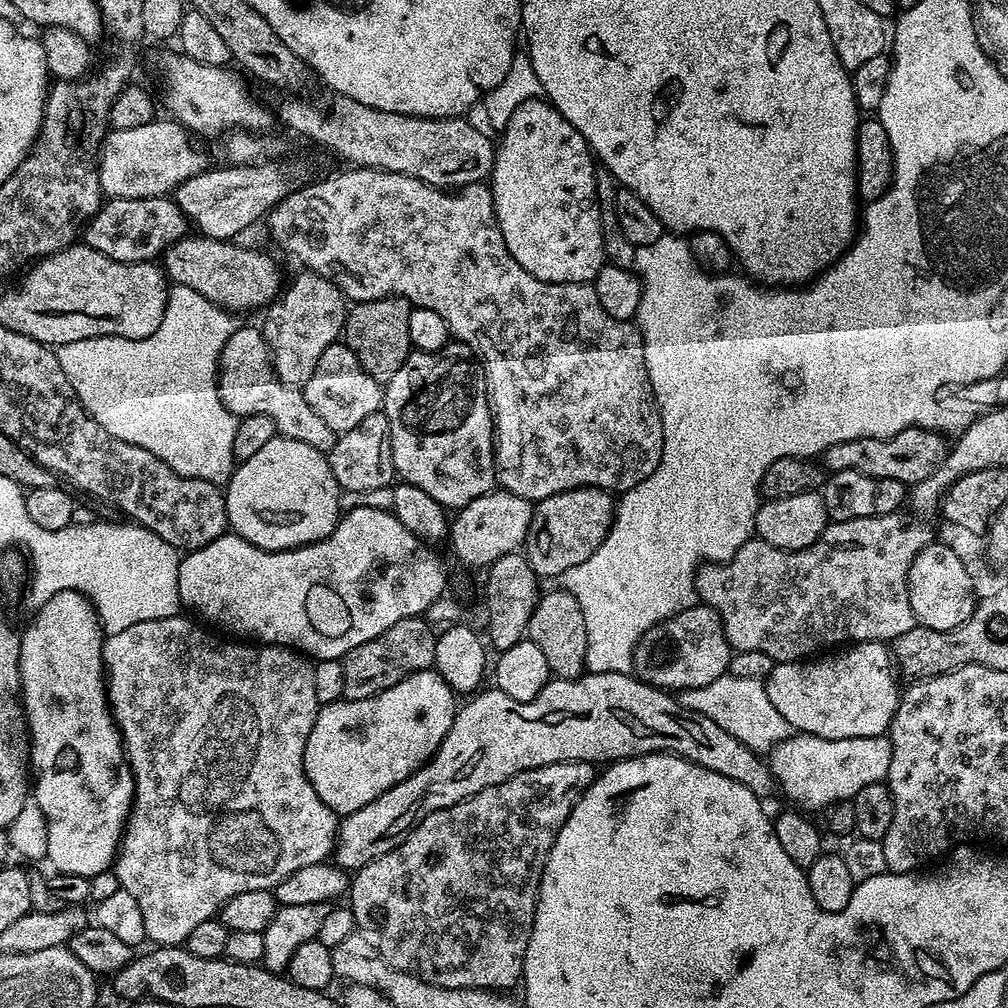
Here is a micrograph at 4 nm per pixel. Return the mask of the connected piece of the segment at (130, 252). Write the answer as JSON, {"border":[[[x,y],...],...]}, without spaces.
{"border":[[[151,196],[150,198],[108,198],[100,205],[82,229],[83,243],[98,250],[106,258],[114,258],[123,264],[143,264],[163,257],[164,252],[174,242],[189,235],[190,221],[184,211],[176,204],[175,199],[168,196]]]}

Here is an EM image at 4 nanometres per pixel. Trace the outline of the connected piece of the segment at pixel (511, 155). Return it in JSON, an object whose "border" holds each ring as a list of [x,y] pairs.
{"border":[[[535,98],[526,101],[514,110],[509,124],[503,129],[500,137],[502,137],[500,144],[498,140],[494,148],[490,187],[492,190],[492,205],[496,211],[496,225],[499,226],[502,238],[506,242],[506,250],[510,250],[510,254],[514,254],[514,262],[518,262],[518,266],[522,266],[522,270],[526,270],[530,275],[542,282],[550,282],[551,284],[586,284],[595,281],[598,270],[604,267],[606,263],[604,259],[604,235],[600,229],[600,206],[596,199],[596,174],[598,168],[594,163],[592,150],[582,138],[582,134],[578,134],[578,130],[574,130],[574,126],[570,126],[570,122],[566,122],[566,118],[562,118],[562,114],[558,114],[558,110],[552,107],[547,99]]]}

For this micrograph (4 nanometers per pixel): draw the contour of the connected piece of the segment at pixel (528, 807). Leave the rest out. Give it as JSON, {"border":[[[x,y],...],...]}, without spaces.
{"border":[[[567,760],[550,766],[538,766],[534,770],[526,770],[514,774],[514,778],[506,778],[506,782],[498,782],[494,786],[486,786],[478,794],[466,798],[449,808],[438,810],[427,816],[420,824],[416,825],[399,845],[386,854],[374,858],[364,868],[359,869],[350,880],[350,907],[356,919],[356,927],[363,935],[367,936],[376,948],[376,954],[400,972],[411,972],[419,976],[428,984],[439,988],[486,988],[489,990],[512,990],[521,983],[524,974],[524,955],[526,946],[530,942],[530,934],[534,926],[534,914],[536,913],[536,899],[540,893],[540,879],[544,873],[544,867],[548,861],[550,850],[558,838],[558,830],[570,818],[574,806],[582,798],[582,794],[598,775],[597,769],[586,760]]]}

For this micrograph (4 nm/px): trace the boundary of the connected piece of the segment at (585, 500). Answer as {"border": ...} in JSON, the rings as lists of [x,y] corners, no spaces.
{"border":[[[575,488],[535,501],[522,555],[528,559],[537,577],[559,578],[566,570],[586,562],[606,538],[614,515],[614,496],[603,488]]]}

